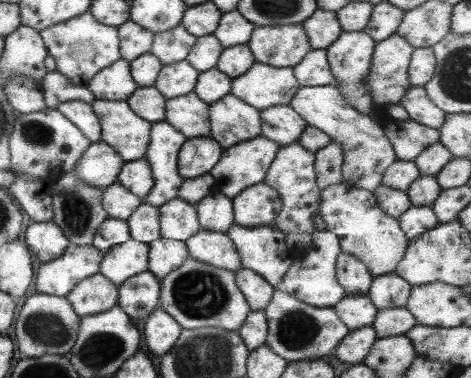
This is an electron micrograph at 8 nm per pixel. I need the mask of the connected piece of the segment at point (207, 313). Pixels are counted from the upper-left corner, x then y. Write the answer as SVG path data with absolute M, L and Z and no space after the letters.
M187 256L180 267L175 268L159 282L159 301L157 308L162 309L170 315L180 325L181 329L195 329L198 327L211 326L227 331L237 331L244 323L246 315L249 313L246 299L239 291L234 282L235 273L224 269L210 266L209 264L198 262Z

